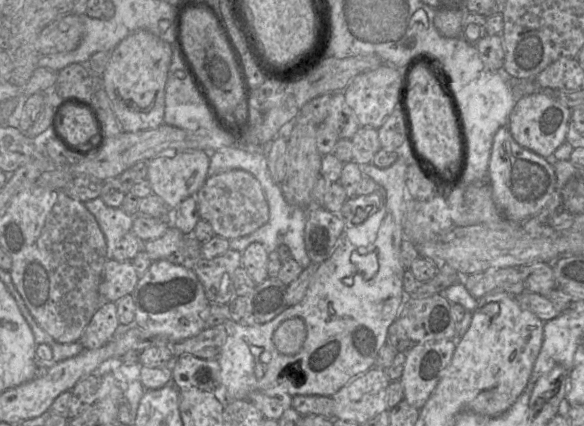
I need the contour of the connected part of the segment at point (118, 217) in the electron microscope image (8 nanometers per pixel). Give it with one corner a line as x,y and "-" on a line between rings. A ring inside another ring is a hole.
100,197
84,202
93,214
106,240
107,258
113,258
113,252
122,237
131,231
134,216
120,207
108,206

